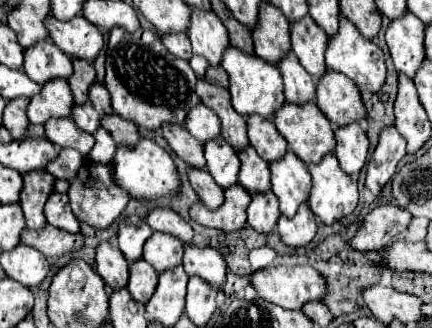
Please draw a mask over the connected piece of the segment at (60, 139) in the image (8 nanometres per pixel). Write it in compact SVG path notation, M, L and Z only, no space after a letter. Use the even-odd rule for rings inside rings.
M52 119L44 127L46 137L56 145L56 149L76 149L86 157L94 147L94 137L78 129L72 119Z

